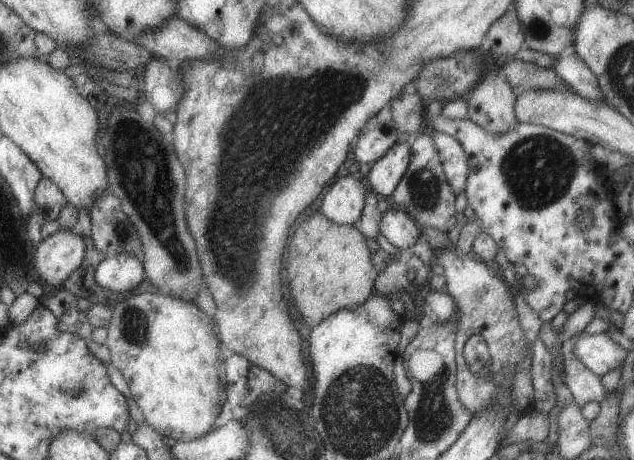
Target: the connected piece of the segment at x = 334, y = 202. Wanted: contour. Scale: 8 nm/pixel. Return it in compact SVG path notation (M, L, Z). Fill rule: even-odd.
M352 173L339 177L323 193L321 213L329 221L339 225L354 225L361 217L367 184L356 179L356 176Z

